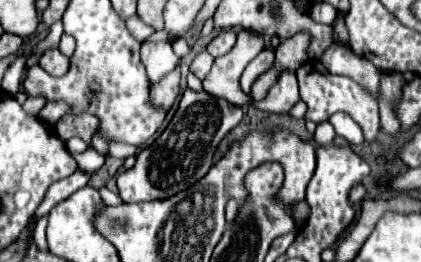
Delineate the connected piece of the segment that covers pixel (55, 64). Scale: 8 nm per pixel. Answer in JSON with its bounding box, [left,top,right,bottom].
[39,48,69,76]

